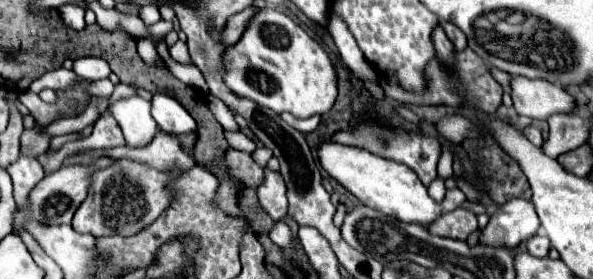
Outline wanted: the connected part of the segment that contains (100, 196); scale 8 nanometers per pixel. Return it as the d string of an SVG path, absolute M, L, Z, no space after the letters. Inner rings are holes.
M115 159L113 165L107 169L99 169L91 177L89 195L81 203L81 207L75 211L73 217L73 229L77 233L89 233L93 237L105 237L105 235L121 235L131 237L147 229L163 211L167 211L173 205L175 189L169 187L171 181L181 177L181 169L171 169L169 173L163 173L147 163L131 161L131 159Z

